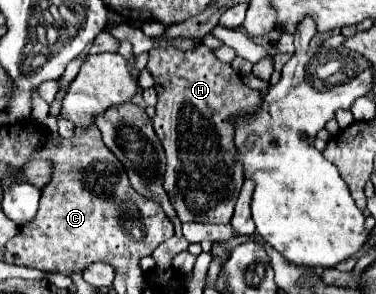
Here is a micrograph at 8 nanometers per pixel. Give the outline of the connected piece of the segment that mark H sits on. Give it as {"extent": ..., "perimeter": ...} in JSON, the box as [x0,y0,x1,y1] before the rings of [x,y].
{"extent":[148,44,262,224],"perimeter":[[[198,44],[192,50],[178,50],[174,46],[168,48],[154,48],[148,54],[148,72],[154,78],[154,88],[158,92],[158,104],[156,104],[156,116],[152,122],[156,124],[156,134],[166,150],[166,178],[164,186],[168,190],[170,202],[182,222],[210,222],[210,224],[228,224],[234,212],[236,198],[240,194],[244,176],[242,176],[242,164],[236,160],[234,150],[234,128],[228,122],[234,114],[248,114],[256,110],[256,106],[262,102],[262,96],[258,90],[248,88],[240,74],[226,62],[218,60],[216,54],[206,48],[204,44]]]}

